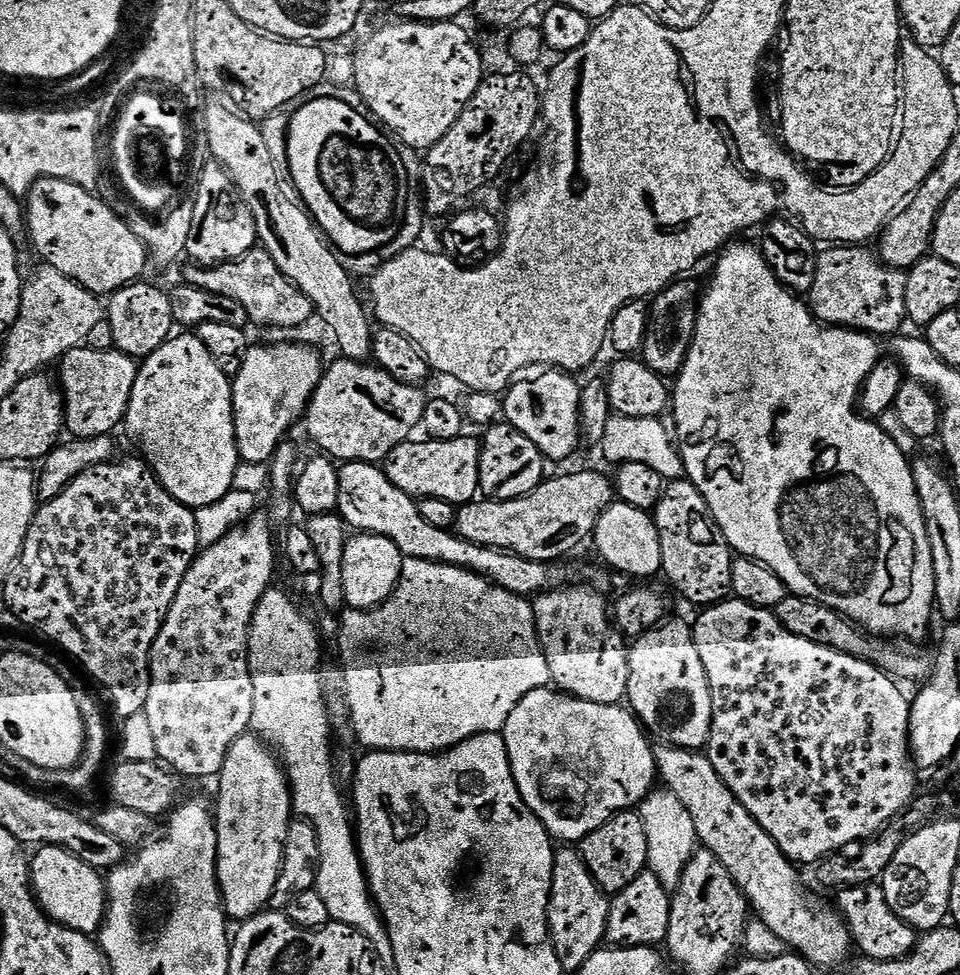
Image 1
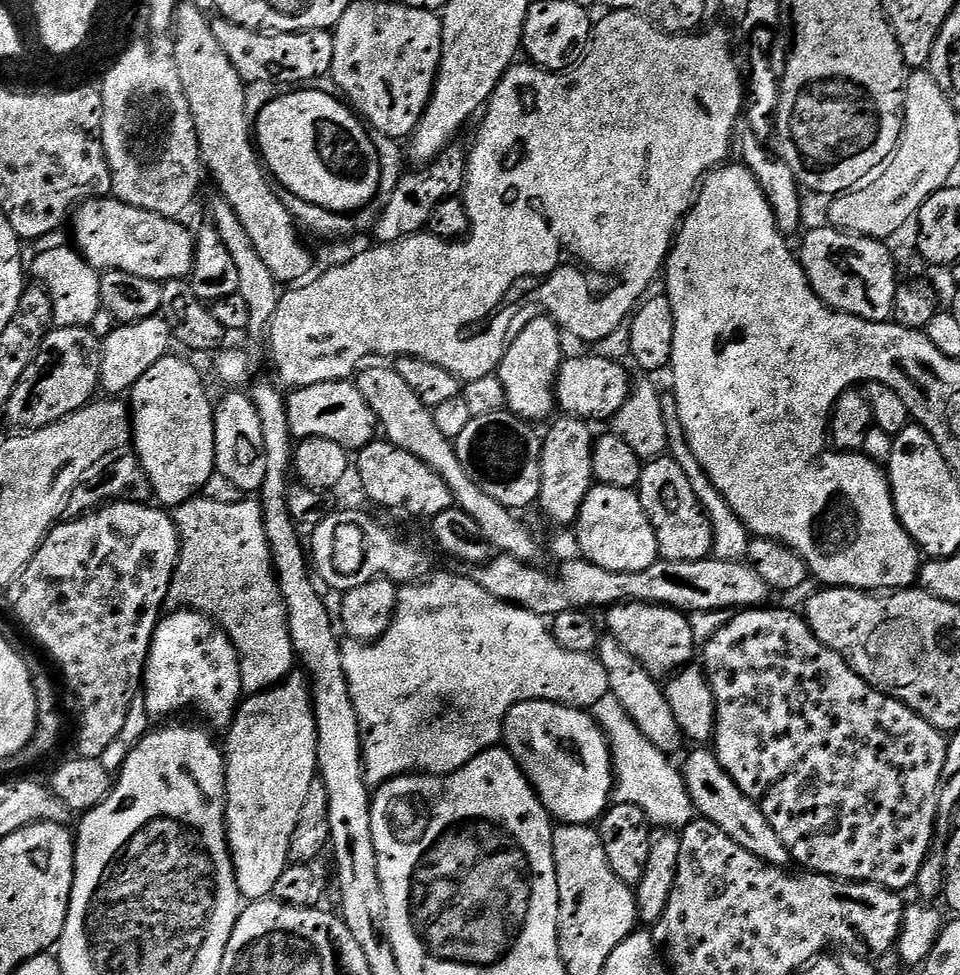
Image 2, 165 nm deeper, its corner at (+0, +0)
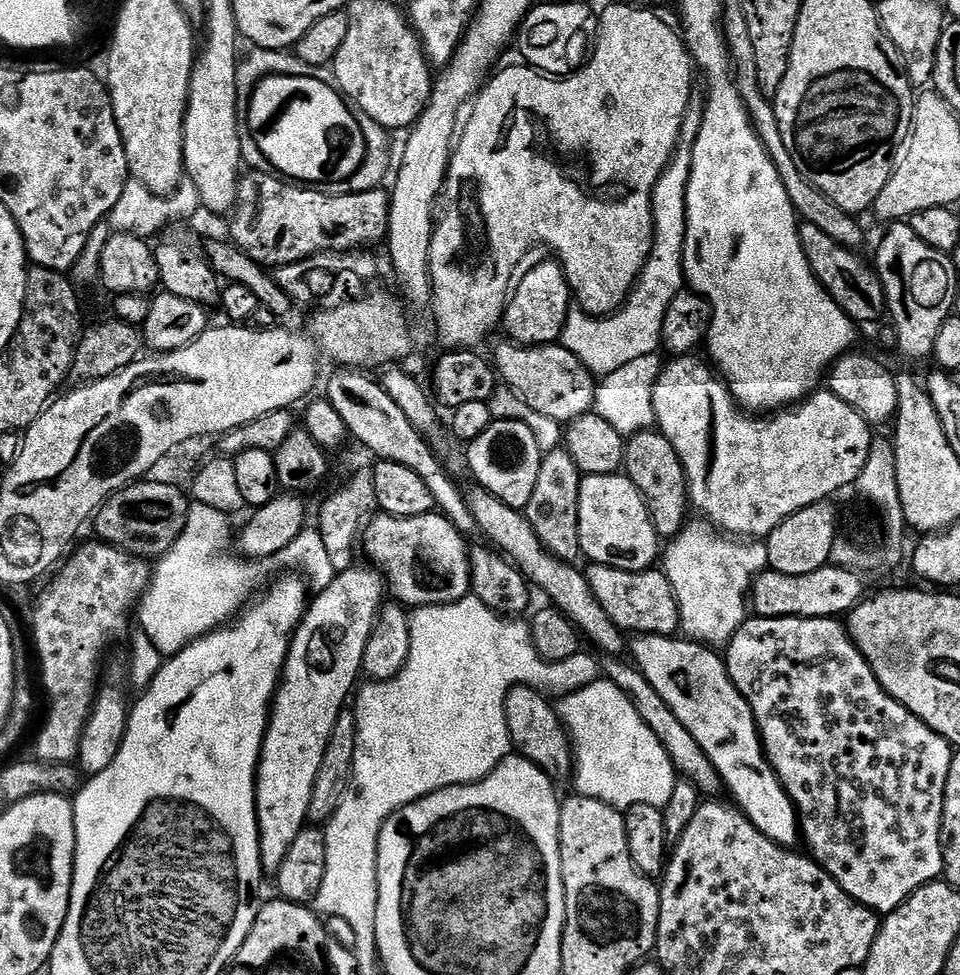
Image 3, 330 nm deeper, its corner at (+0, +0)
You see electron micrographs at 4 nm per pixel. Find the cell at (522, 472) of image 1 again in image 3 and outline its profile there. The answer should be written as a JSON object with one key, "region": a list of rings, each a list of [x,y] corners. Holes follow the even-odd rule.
{"region":[[[493,419],[477,437],[467,441],[466,448],[475,483],[506,507],[524,510],[534,491],[542,457],[531,430],[521,421]]]}

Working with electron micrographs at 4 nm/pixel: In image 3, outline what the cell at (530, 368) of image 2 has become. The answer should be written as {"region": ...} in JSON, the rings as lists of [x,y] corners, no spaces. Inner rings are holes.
{"region":[[[547,259],[534,265],[520,281],[515,281],[502,309],[502,328],[504,324],[504,332],[508,335],[505,337],[521,346],[551,344],[562,330],[562,315],[556,309],[556,300],[569,299],[570,293],[563,269],[555,259]]]}

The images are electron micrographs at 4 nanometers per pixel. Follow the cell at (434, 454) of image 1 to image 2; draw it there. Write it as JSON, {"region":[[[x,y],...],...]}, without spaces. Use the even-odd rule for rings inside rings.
{"region":[[[377,438],[365,448],[359,449],[354,460],[354,472],[360,475],[360,484],[364,492],[376,504],[384,508],[393,508],[396,512],[405,512],[408,516],[431,518],[442,514],[442,510],[453,507],[454,501],[450,486],[439,473],[426,462],[394,446],[386,438]]]}

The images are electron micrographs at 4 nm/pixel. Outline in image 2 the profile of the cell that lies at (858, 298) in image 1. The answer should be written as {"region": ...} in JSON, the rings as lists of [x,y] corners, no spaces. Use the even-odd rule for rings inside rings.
{"region":[[[831,226],[823,227],[813,232],[805,231],[804,241],[798,247],[798,259],[810,286],[836,312],[845,312],[879,324],[891,321],[896,311],[898,280],[896,260],[887,248],[889,245],[868,236],[841,232]]]}

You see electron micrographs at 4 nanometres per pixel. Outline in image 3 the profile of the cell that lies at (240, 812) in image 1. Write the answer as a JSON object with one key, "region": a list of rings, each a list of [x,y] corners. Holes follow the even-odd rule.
{"region":[[[351,566],[327,581],[327,583],[321,587],[324,589],[322,589],[313,600],[311,597],[304,617],[302,617],[299,626],[296,627],[296,631],[292,634],[292,643],[288,645],[288,656],[284,660],[284,671],[280,674],[280,682],[270,707],[268,728],[264,731],[264,744],[260,747],[260,760],[256,769],[256,825],[260,828],[260,867],[268,874],[274,874],[280,869],[282,862],[286,858],[286,854],[290,850],[290,846],[294,842],[294,838],[296,838],[300,832],[304,831],[306,827],[308,807],[310,806],[310,790],[314,790],[314,778],[318,778],[318,766],[322,766],[322,754],[326,754],[326,742],[334,730],[334,722],[340,716],[341,712],[345,711],[347,704],[344,703],[346,703],[347,700],[349,703],[350,697],[353,695],[354,689],[357,687],[358,681],[362,676],[366,642],[369,641],[370,634],[373,629],[376,628],[376,617],[380,615],[382,607],[382,600],[379,600],[376,596],[384,596],[386,592],[386,584],[382,579],[381,573],[373,570],[371,567],[368,568]]]}

